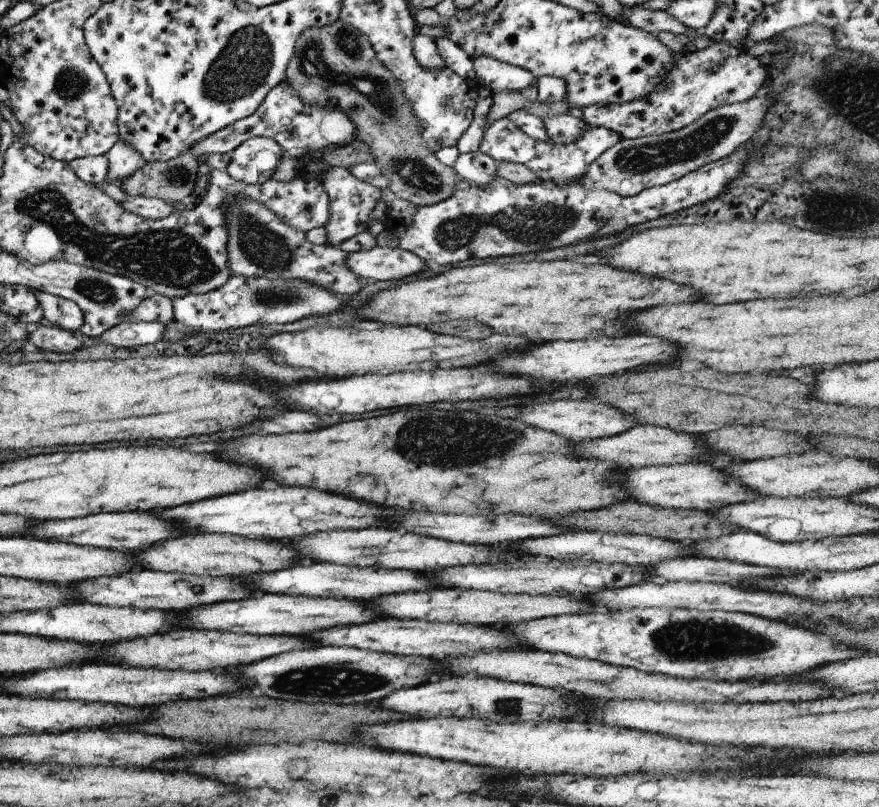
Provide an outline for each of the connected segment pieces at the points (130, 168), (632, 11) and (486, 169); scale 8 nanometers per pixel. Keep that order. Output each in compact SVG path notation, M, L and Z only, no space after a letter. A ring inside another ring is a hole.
M120 139L108 150L105 157L108 159L108 176L106 176L108 184L122 182L145 163L140 152L132 144Z
M638 5L623 7L622 18L624 18L625 25L635 26L635 28L651 32L653 35L666 31L684 36L689 29L688 26L684 26L680 20L676 20L672 14L668 14L666 11L649 10Z
M479 150L459 153L453 168L459 178L482 188L497 177L498 162Z

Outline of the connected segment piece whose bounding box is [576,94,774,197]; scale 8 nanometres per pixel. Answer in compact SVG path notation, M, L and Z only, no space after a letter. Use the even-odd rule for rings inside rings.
M774 94L754 95L741 102L712 109L692 124L671 133L648 135L635 139L620 138L603 152L576 182L582 188L600 188L623 197L640 194L642 190L664 186L708 163L732 154L764 126L764 116L774 102Z

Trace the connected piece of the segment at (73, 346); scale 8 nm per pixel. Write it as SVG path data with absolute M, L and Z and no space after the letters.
M45 322L39 324L37 329L28 335L28 341L37 346L39 350L47 352L74 352L84 348L81 339L76 338L73 332Z

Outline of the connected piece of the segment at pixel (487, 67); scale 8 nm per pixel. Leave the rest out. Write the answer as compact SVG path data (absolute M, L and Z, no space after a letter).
M478 56L473 59L473 64L477 78L492 93L504 92L504 90L520 92L524 88L537 86L538 79L532 72L494 60L490 56Z

